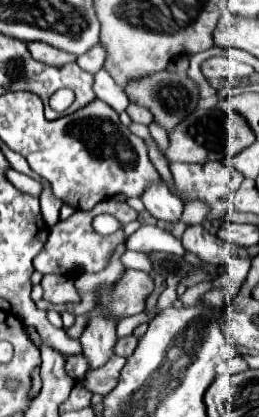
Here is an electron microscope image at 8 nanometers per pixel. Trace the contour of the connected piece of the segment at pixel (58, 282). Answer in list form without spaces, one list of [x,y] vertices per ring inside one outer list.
[[[45,275],[41,281],[43,287],[43,299],[53,305],[65,305],[79,301],[79,295],[73,285],[73,277],[63,275]]]

